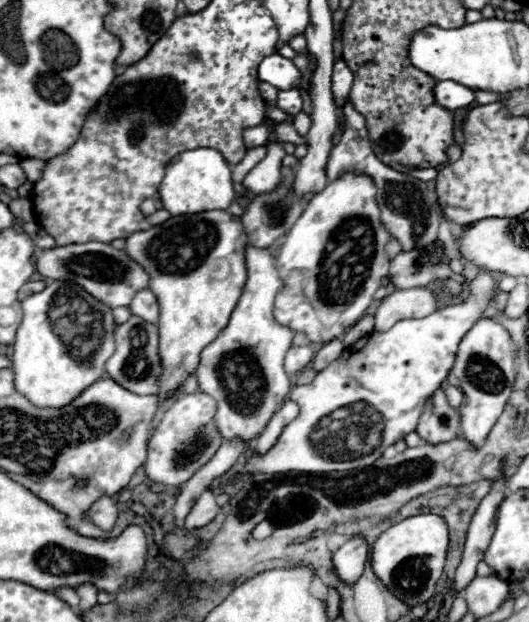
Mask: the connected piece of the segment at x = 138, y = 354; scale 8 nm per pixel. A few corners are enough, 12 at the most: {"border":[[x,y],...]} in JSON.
{"border":[[131,316],[115,330],[107,374],[157,394],[163,374],[155,324]]}

